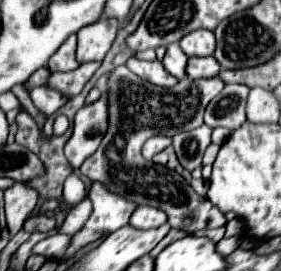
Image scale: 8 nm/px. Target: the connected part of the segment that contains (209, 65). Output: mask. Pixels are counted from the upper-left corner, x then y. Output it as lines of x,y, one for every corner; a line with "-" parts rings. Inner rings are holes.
193,56
187,60
187,76
189,78
211,78
219,74
219,62
215,62
213,56

